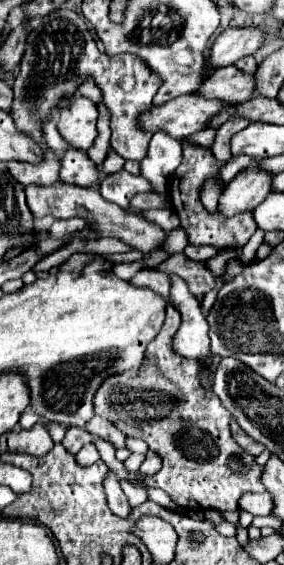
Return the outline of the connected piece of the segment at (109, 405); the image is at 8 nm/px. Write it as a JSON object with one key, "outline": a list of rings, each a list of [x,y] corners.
{"outline":[[[150,268],[128,282],[146,286],[168,300],[166,320],[162,332],[146,346],[146,356],[138,370],[108,376],[98,386],[94,414],[110,420],[130,438],[142,438],[150,450],[162,458],[162,470],[158,474],[143,476],[136,472],[130,475],[131,480],[144,480],[146,486],[168,492],[182,508],[214,508],[220,512],[238,508],[238,498],[244,492],[264,492],[260,482],[262,468],[234,442],[228,428],[230,412],[210,388],[200,384],[202,362],[186,360],[172,350],[172,336],[180,324],[180,312],[170,302],[172,280],[164,272]]]}

